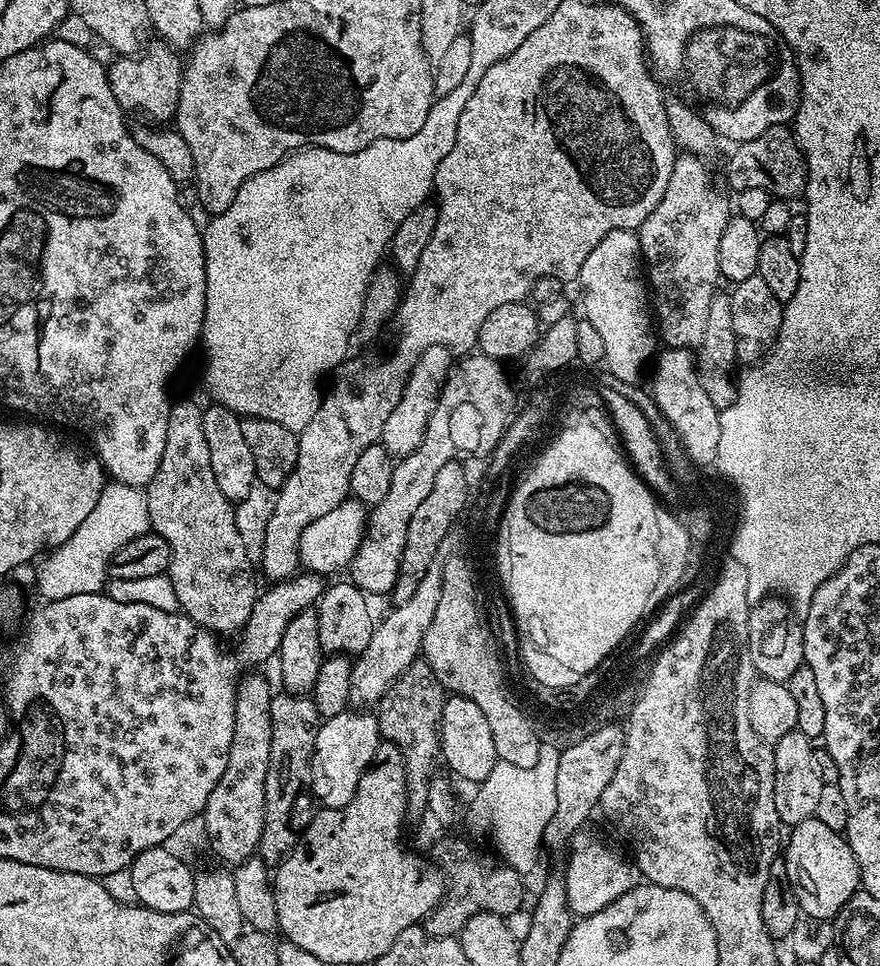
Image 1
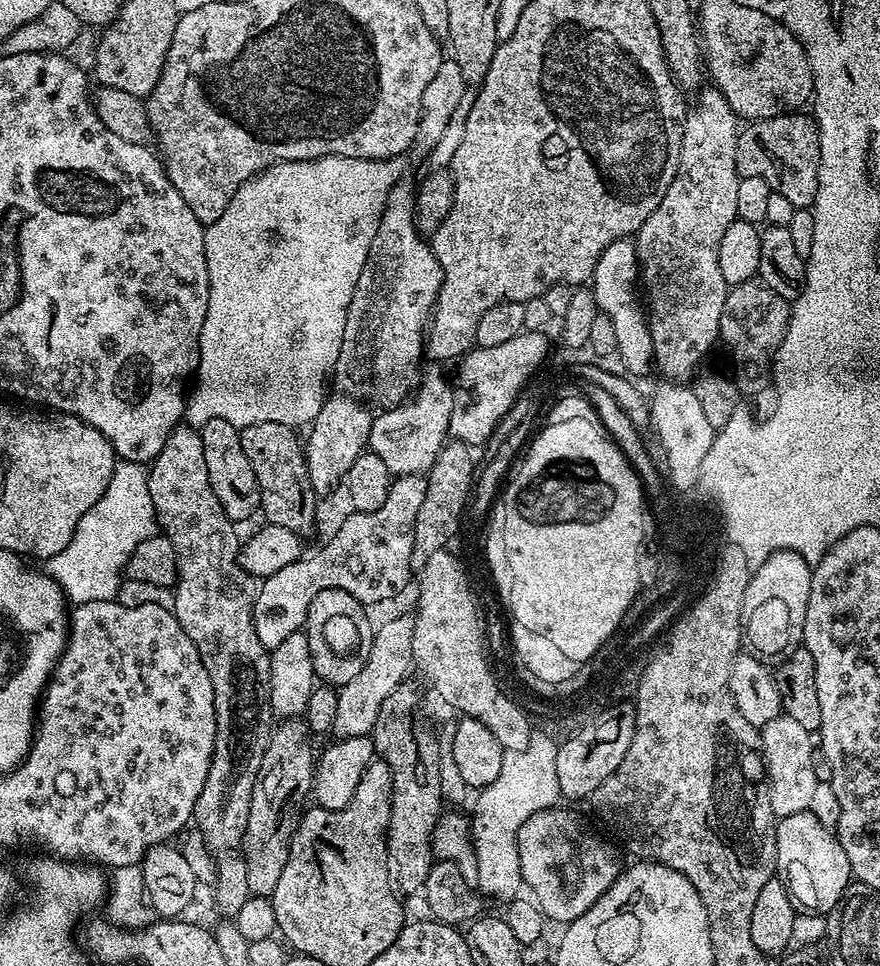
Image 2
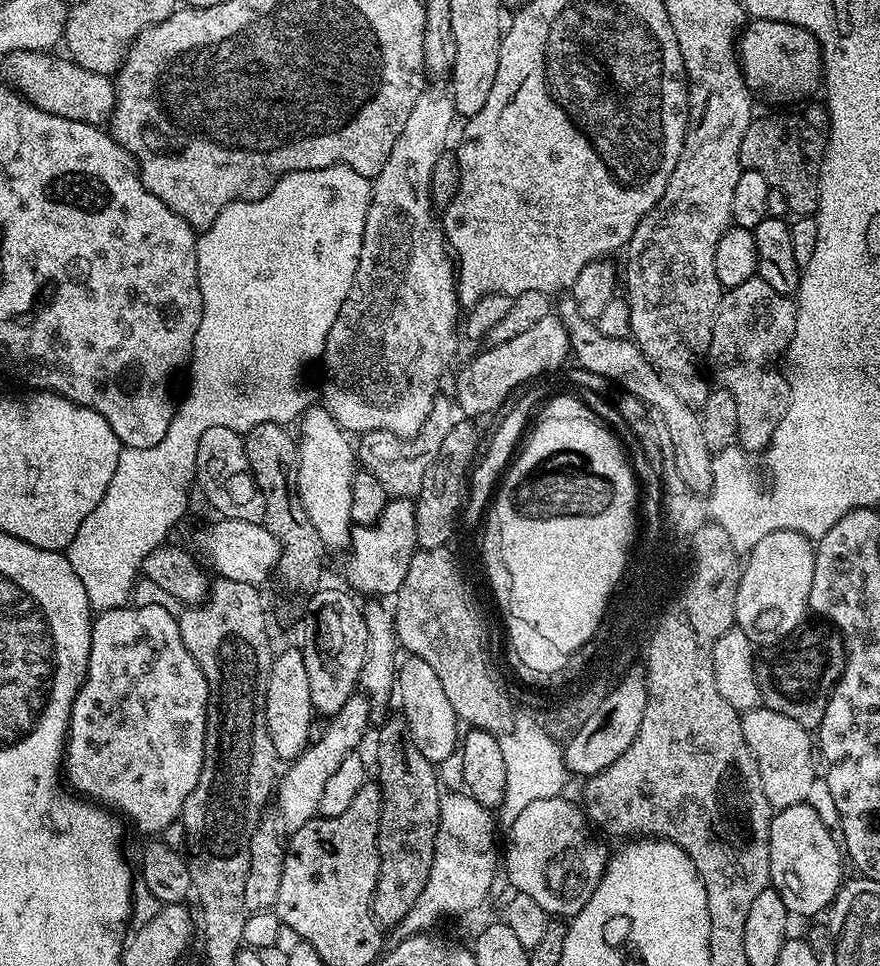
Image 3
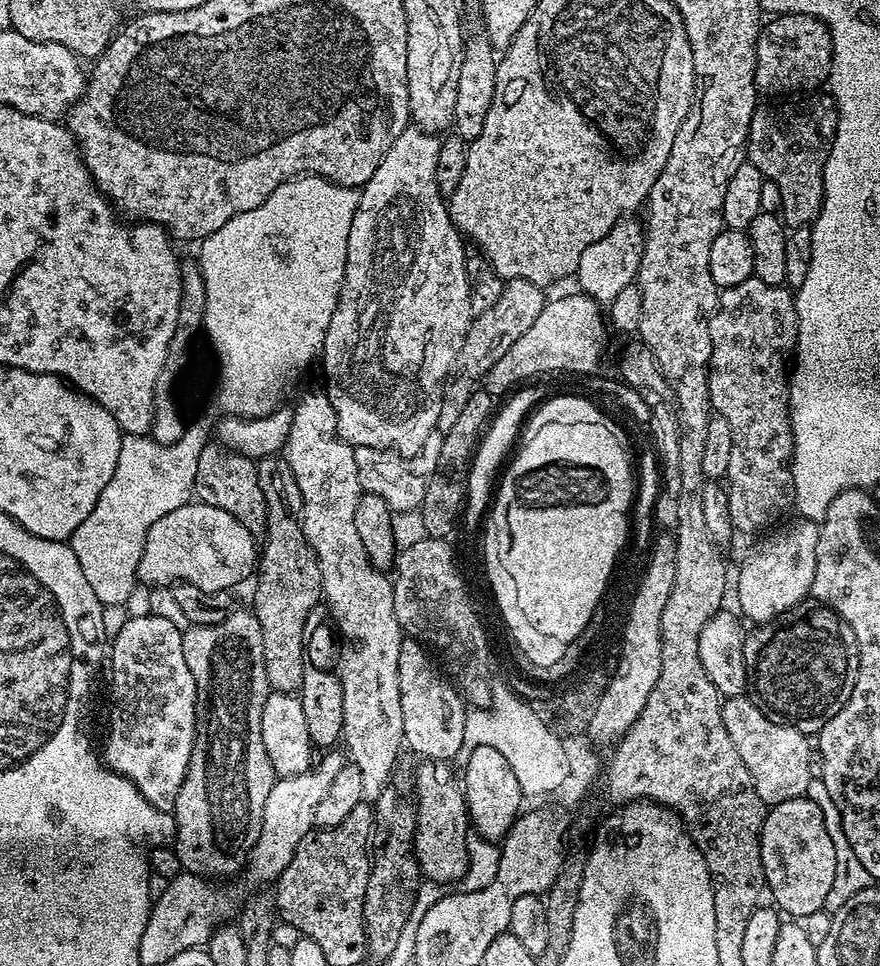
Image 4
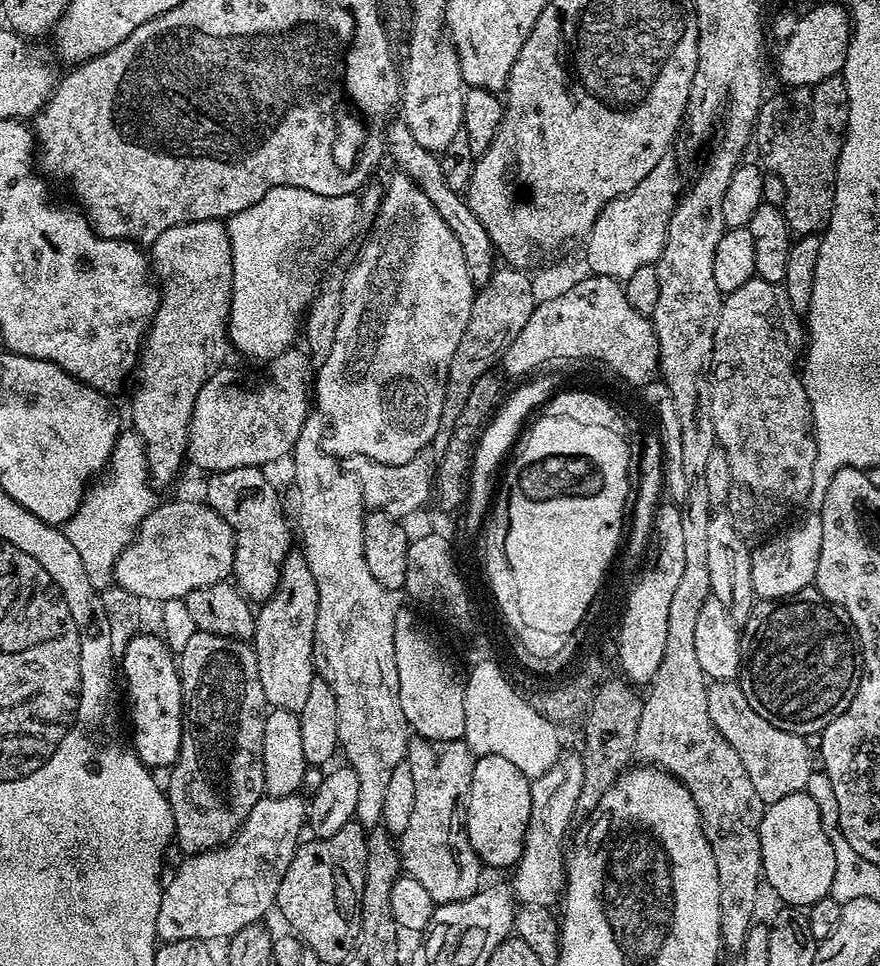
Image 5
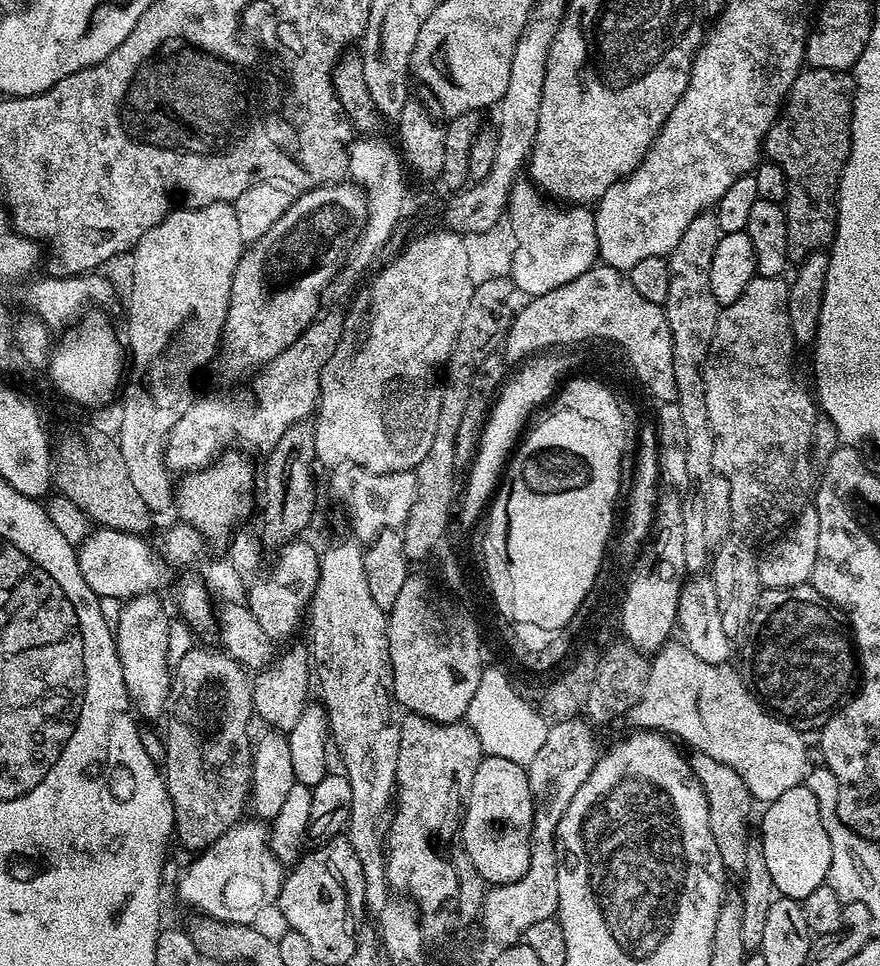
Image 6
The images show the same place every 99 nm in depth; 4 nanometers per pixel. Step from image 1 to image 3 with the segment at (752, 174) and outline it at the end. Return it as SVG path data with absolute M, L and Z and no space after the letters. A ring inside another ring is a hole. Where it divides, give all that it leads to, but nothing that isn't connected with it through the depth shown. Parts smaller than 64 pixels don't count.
M800 102L783 110L768 110L765 116L757 115L750 122L746 134L742 134L740 163L745 169L762 174L769 188L782 190L788 203L789 213L797 217L812 216L820 197L820 167L824 161L824 151L828 149L828 113L825 105Z

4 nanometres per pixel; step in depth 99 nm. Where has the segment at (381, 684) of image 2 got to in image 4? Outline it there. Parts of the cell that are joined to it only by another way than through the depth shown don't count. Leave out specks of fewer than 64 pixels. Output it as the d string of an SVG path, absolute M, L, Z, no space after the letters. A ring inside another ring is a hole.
M328 750L324 756L315 761L312 767L297 776L285 776L277 779L276 784L270 790L266 798L266 810L262 810L262 830L258 834L258 842L254 842L251 852L248 853L248 863L246 865L246 876L256 883L256 886L264 886L269 882L280 879L282 870L290 866L290 858L294 858L294 850L306 834L313 831L316 823L316 811L326 798L326 793L330 790L330 785L334 783L334 778L338 775L338 770L346 763L346 756L343 751Z

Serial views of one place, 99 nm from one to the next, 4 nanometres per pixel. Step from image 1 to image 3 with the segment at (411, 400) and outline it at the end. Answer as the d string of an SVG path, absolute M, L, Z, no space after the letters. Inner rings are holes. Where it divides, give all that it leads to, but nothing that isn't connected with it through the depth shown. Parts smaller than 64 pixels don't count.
M437 395L436 400L432 403L430 414L426 418L426 422L418 435L405 438L398 434L390 434L390 430L370 430L369 432L363 433L359 437L360 444L358 440L358 443L355 445L359 467L363 471L374 474L374 478L378 478L378 482L382 482L382 490L386 490L389 497L414 498L422 490L422 478L432 464L436 453L440 450L442 438L446 438L448 431L456 425L456 421L461 419L461 416L460 407L456 405L455 399L451 395Z

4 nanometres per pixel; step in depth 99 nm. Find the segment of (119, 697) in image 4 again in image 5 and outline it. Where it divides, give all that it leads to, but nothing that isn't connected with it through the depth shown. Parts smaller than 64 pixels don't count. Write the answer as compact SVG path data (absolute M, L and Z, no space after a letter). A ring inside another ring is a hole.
M137 634L123 646L125 646L124 657L121 658L120 664L124 667L124 680L128 683L128 708L132 711L133 732L132 736L130 735L130 747L135 750L136 757L149 770L171 769L180 753L182 726L184 725L184 691L180 681L177 657L159 635Z

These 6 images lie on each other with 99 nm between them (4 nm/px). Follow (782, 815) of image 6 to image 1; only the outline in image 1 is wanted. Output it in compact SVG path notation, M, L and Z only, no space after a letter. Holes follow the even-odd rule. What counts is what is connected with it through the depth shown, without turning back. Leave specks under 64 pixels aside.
M815 818L803 820L791 825L789 832L792 833L789 836L787 833L782 859L801 913L810 919L831 921L861 887L858 862L847 840L841 833L830 830L826 822Z

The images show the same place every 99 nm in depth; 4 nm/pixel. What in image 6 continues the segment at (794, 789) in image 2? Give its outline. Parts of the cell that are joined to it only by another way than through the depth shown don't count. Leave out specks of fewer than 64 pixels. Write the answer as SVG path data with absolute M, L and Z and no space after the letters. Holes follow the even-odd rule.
M669 640L650 660L651 667L645 693L640 701L624 715L624 722L632 730L659 730L671 734L677 741L685 740L692 750L725 764L746 782L753 801L770 802L786 794L794 786L804 784L810 771L808 748L804 745L801 729L793 728L786 720L768 711L748 689L739 671L731 663L716 664L697 658L681 641Z

